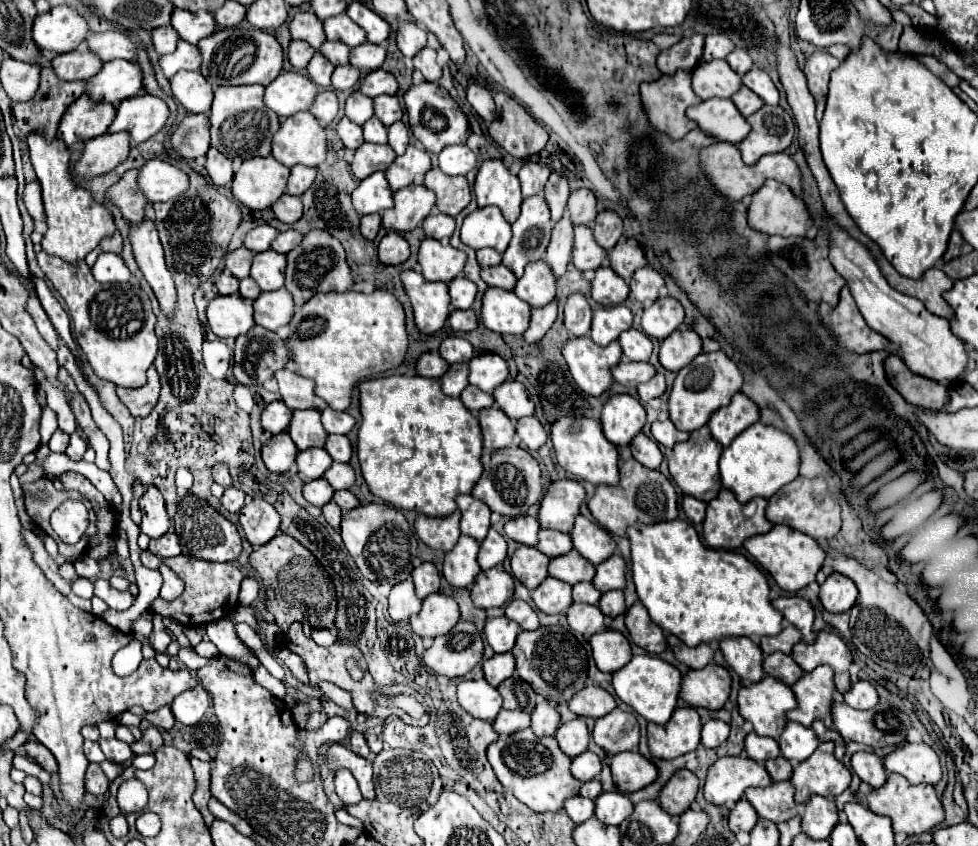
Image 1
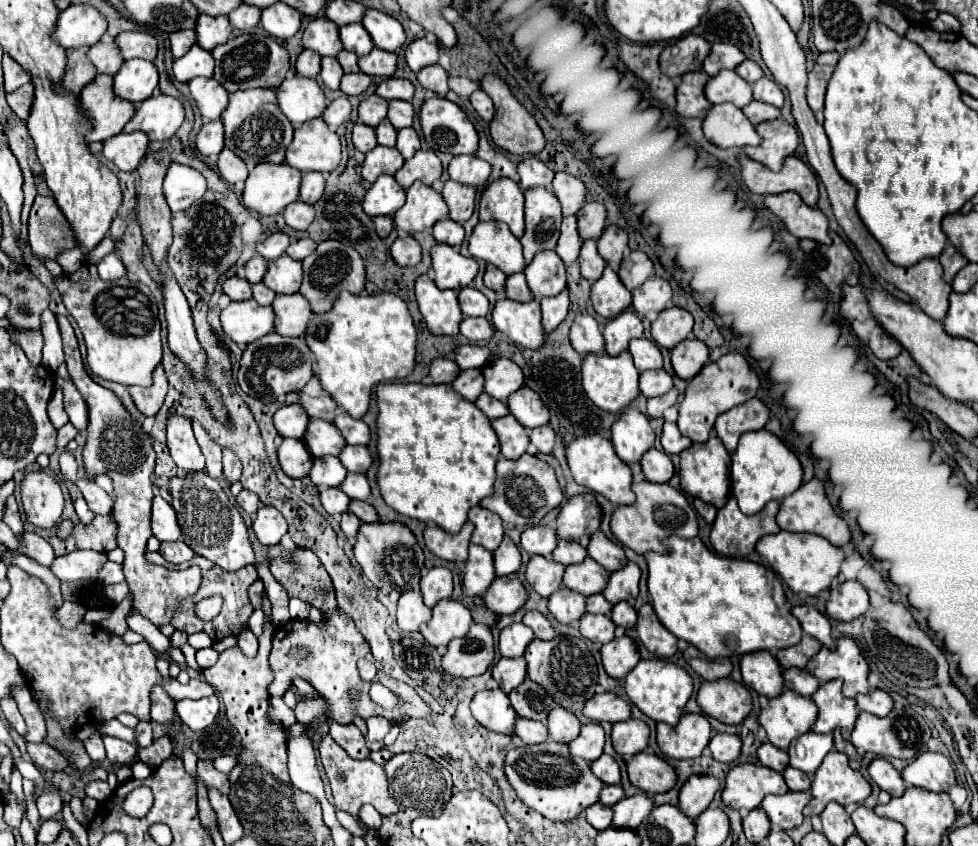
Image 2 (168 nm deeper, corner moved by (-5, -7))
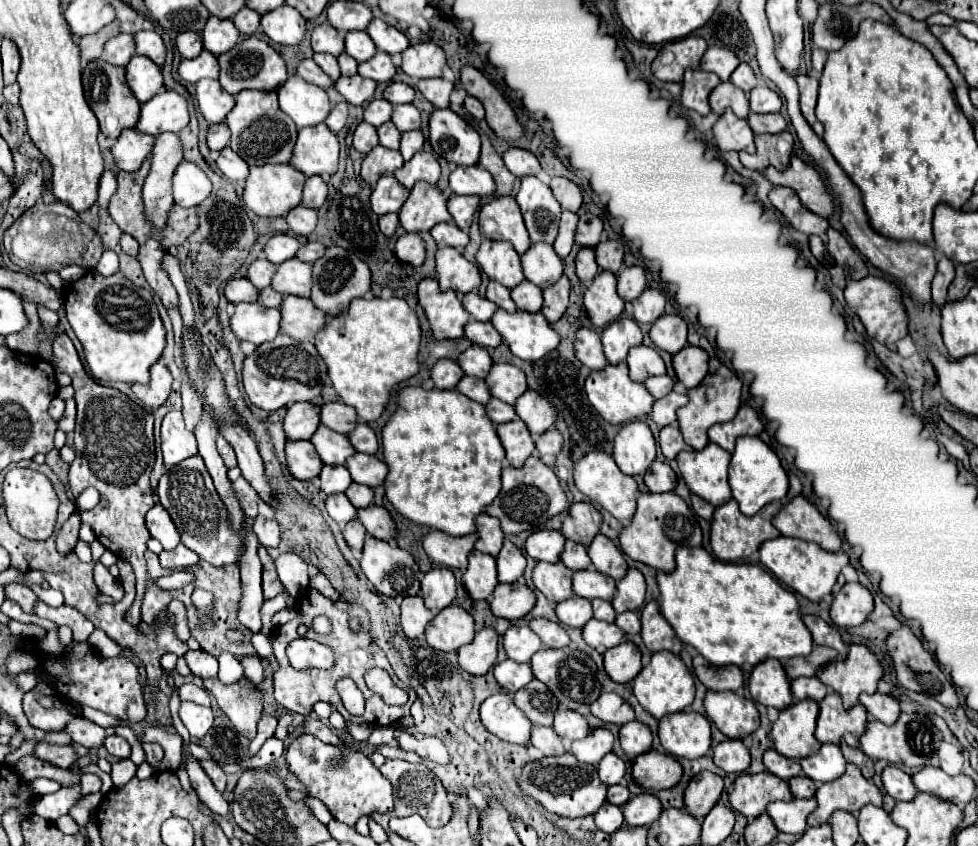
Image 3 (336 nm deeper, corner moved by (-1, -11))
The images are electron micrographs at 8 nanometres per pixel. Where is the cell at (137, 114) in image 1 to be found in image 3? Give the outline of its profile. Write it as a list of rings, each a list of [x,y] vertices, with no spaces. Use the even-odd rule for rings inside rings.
[[[164,90],[142,104],[136,130],[152,136],[162,132],[180,132],[190,120],[188,102],[174,90]]]

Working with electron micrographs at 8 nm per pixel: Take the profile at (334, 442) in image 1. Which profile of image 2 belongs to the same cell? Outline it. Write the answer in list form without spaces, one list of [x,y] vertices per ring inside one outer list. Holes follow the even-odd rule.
[[[344,446],[344,450],[340,452],[338,458],[348,472],[366,474],[366,470],[372,464],[372,456],[366,446]]]

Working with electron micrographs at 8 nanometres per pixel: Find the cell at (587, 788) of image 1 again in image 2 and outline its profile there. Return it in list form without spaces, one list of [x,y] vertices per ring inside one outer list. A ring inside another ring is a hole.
[[[604,786],[604,788],[600,790],[600,800],[598,800],[598,802],[612,806],[612,804],[616,804],[622,796],[624,796],[624,790],[622,790],[620,786]]]

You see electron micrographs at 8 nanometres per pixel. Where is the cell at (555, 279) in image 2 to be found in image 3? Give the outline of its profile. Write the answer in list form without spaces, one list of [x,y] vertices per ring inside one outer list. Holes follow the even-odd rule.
[[[548,242],[532,244],[530,250],[522,256],[522,268],[526,280],[542,290],[552,286],[562,276],[562,260]]]

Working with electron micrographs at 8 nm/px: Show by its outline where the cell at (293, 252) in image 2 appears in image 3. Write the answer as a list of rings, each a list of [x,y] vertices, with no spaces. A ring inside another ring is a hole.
[[[308,242],[298,250],[298,258],[304,262],[316,262],[318,258],[322,258],[326,252],[326,246],[320,242]]]

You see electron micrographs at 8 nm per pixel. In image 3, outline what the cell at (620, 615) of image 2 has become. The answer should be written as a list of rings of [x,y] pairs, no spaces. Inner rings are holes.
[[[622,612],[616,616],[616,626],[622,628],[626,634],[638,634],[640,632],[640,616],[638,612]]]

